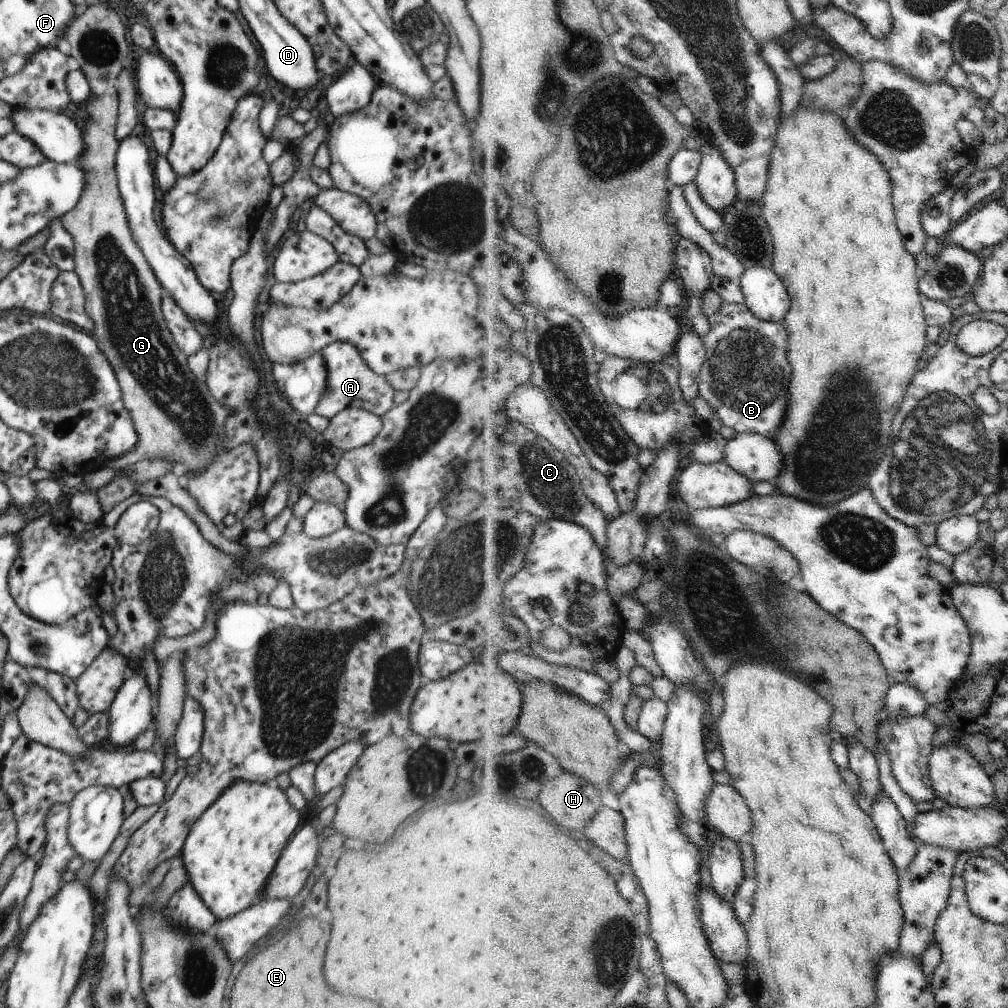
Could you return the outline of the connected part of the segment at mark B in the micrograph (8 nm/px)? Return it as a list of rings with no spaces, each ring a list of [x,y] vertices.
[[[725,303],[724,307],[709,318],[712,329],[703,338],[708,350],[708,361],[700,378],[701,396],[716,408],[722,421],[737,433],[758,431],[767,437],[776,438],[776,430],[784,422],[788,400],[790,400],[790,380],[794,368],[788,360],[790,332],[778,322],[764,322],[752,313],[745,303]]]

